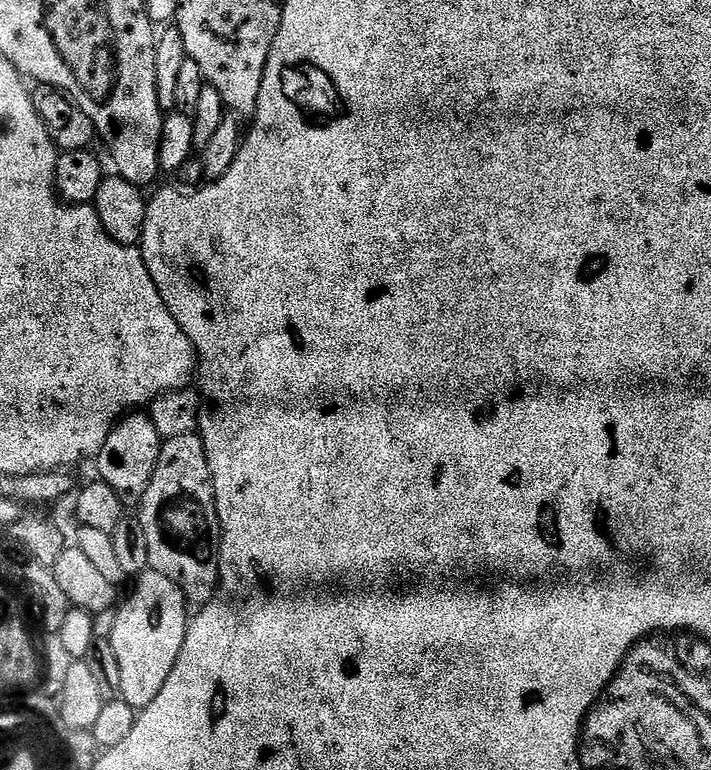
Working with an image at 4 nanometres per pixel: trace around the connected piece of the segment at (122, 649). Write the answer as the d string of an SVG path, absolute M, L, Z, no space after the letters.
M149 570L135 577L133 584L136 585L132 588L132 597L125 604L123 601L116 612L116 621L110 639L114 646L114 655L118 658L118 675L122 678L119 699L130 702L130 706L134 706L137 710L143 710L146 706L150 706L150 702L154 702L154 698L158 698L162 686L166 686L166 678L170 678L170 670L174 670L178 662L182 642L186 642L188 633L190 605L184 599L184 591L174 586L174 582L166 578L166 574Z

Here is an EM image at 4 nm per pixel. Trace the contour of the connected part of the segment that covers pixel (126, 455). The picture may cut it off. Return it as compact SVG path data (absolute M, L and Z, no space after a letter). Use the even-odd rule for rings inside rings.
M136 410L117 420L110 430L110 438L106 438L106 446L95 456L94 465L99 479L105 480L125 506L139 505L146 486L150 486L150 478L156 469L160 457L161 436L158 426L152 421L147 411Z

